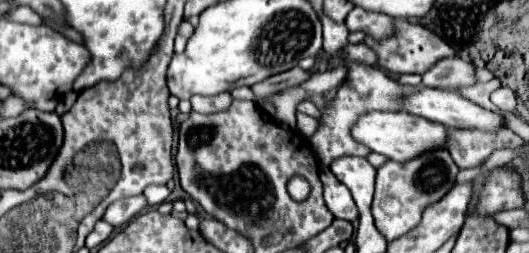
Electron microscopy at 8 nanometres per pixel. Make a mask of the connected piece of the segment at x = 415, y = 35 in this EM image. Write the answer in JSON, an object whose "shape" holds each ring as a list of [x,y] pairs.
{"shape":[[[397,20],[395,28],[397,28],[397,32],[389,40],[381,40],[381,42],[377,42],[373,38],[363,40],[377,54],[377,66],[387,70],[387,72],[393,72],[393,74],[425,74],[439,60],[455,56],[455,50],[449,44],[445,44],[435,32],[431,32],[431,30],[427,30],[419,24],[411,24],[407,20]]]}

